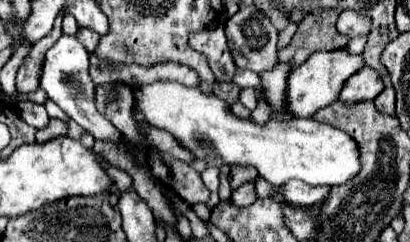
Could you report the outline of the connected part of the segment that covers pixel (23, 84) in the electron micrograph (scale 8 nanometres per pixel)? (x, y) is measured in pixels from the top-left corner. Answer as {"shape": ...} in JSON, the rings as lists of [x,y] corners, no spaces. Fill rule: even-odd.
{"shape":[[[57,16],[55,20],[55,26],[51,30],[51,34],[47,34],[43,40],[35,42],[29,50],[29,54],[25,56],[23,60],[23,66],[19,68],[17,72],[17,90],[21,94],[25,92],[33,92],[39,88],[39,72],[41,72],[41,64],[43,64],[43,58],[45,58],[45,52],[61,38],[61,18],[63,16]]]}

